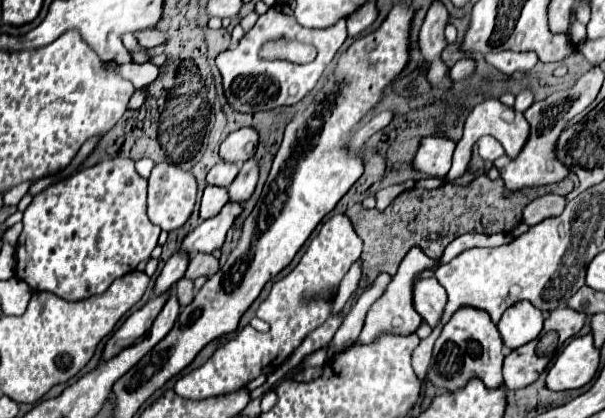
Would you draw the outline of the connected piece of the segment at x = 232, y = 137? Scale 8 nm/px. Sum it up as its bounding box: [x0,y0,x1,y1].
[220,127,258,165]

